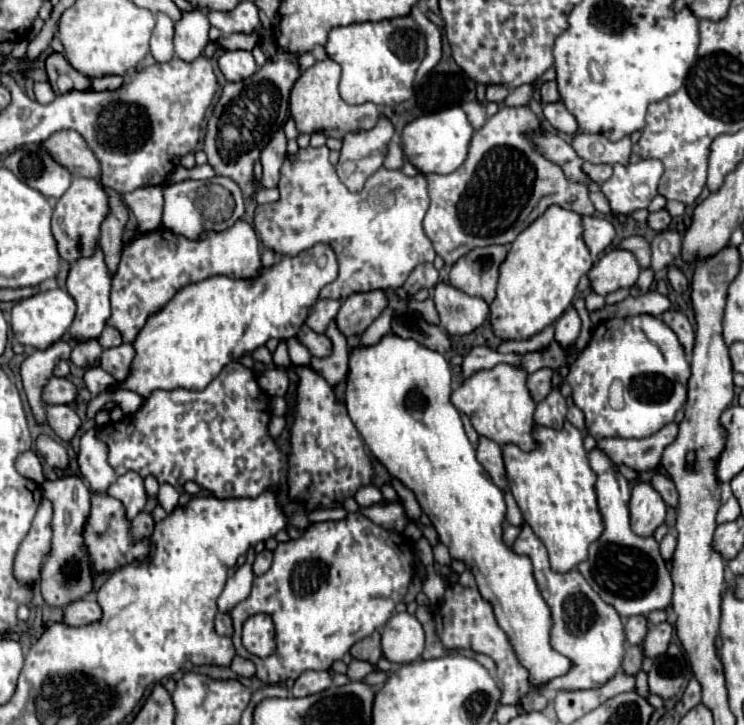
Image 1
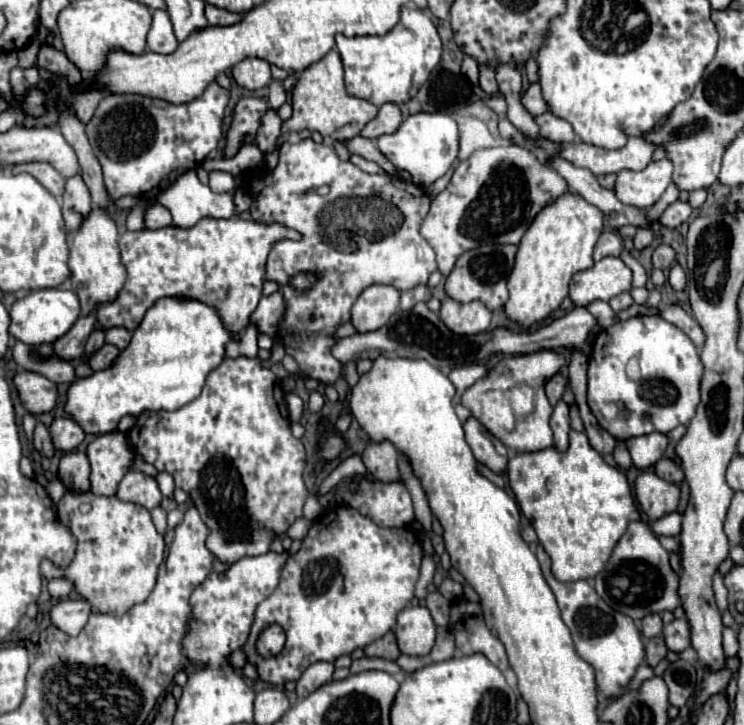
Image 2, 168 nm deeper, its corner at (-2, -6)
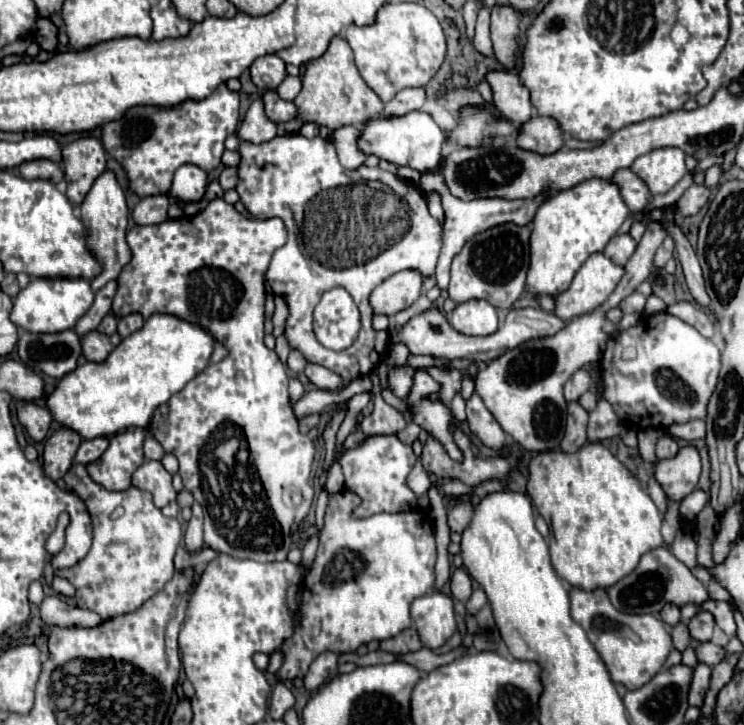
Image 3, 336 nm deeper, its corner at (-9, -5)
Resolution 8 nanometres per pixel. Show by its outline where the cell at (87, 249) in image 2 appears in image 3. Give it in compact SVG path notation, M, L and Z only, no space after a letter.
M103 172L95 180L93 188L89 190L89 194L85 196L85 200L81 204L81 222L85 226L87 248L99 260L99 264L101 264L101 274L91 280L91 288L95 292L99 288L103 288L109 280L117 280L121 268L125 264L129 264L129 260L133 258L133 254L129 252L129 244L125 242L127 218L129 218L129 210L127 210L125 194L123 194L121 186L117 184L115 174L113 172Z

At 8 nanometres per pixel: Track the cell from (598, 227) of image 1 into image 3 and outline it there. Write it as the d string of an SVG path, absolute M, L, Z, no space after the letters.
M617 234L615 238L611 238L611 242L605 246L603 254L609 256L613 262L617 264L627 264L627 260L631 258L631 254L635 252L637 242L629 236L629 234Z

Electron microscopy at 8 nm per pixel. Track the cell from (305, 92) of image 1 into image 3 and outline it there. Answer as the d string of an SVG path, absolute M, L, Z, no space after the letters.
M341 36L331 40L327 52L321 58L305 66L303 88L295 98L295 104L297 104L297 116L285 124L279 124L277 136L297 134L301 126L307 122L313 122L317 126L327 126L331 130L337 130L347 124L363 126L383 112L383 102L359 76L353 62L353 50Z

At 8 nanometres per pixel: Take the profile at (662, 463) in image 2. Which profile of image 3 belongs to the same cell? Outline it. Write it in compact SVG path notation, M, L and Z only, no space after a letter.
M661 436L657 442L657 458L673 458L679 452L679 444L671 436Z

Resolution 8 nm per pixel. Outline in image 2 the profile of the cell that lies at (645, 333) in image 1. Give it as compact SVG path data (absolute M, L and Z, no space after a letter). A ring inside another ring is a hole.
M660 315L632 317L604 329L592 343L590 365L588 365L588 405L592 413L598 417L602 429L606 429L616 439L630 439L654 431L668 433L676 425L680 423L686 425L694 417L696 405L700 403L702 371L704 367L698 349L682 329L664 321ZM632 357L640 361L642 369L640 381L632 381L626 377L626 363Z

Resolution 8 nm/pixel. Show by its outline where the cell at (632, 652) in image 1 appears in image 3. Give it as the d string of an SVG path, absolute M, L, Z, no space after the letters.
M675 624L673 628L669 628L671 632L671 640L673 640L673 648L683 652L689 644L691 644L691 638L689 638L689 630L687 630L687 624Z

